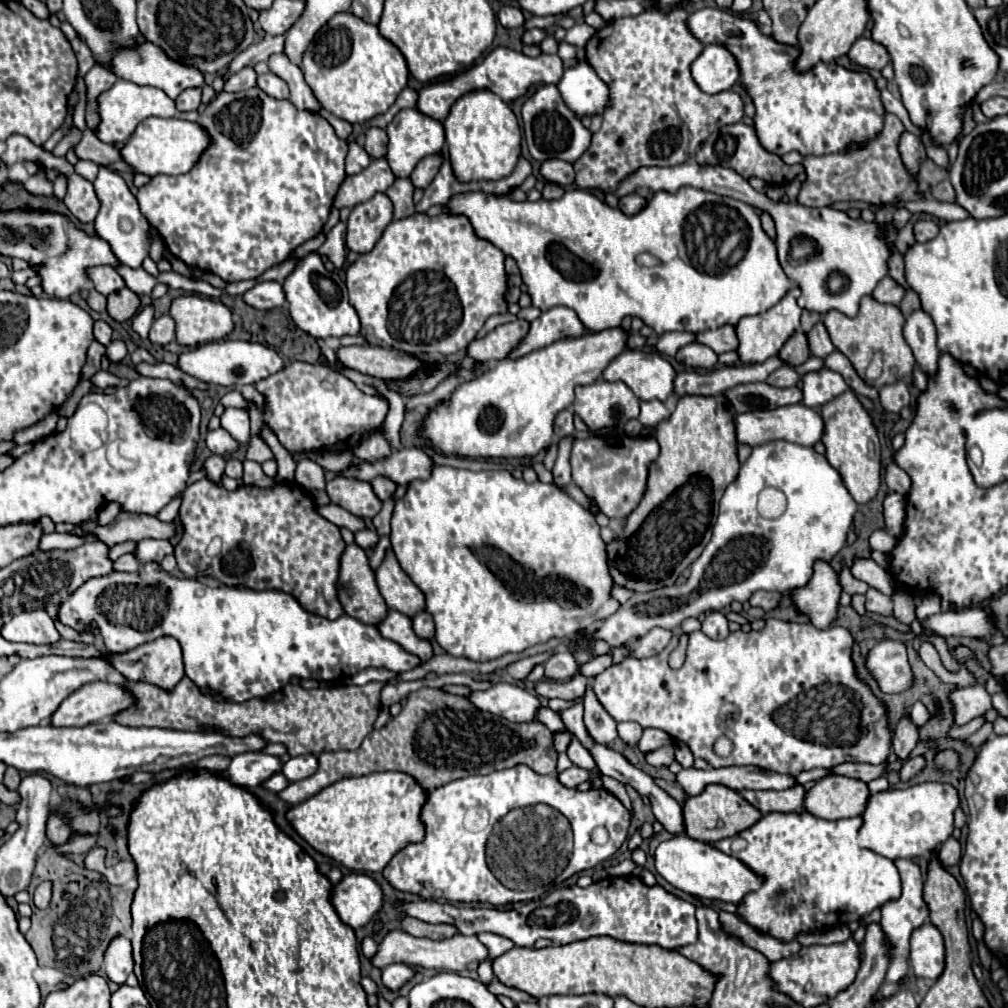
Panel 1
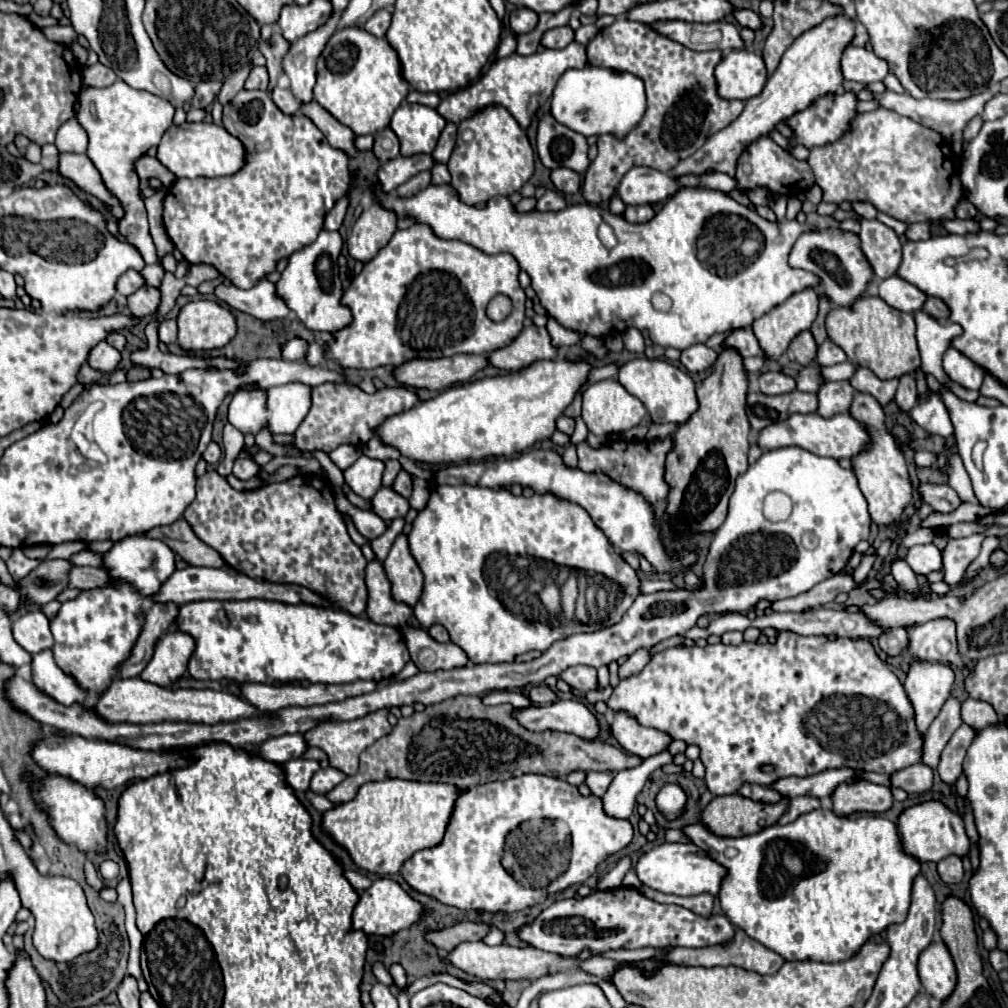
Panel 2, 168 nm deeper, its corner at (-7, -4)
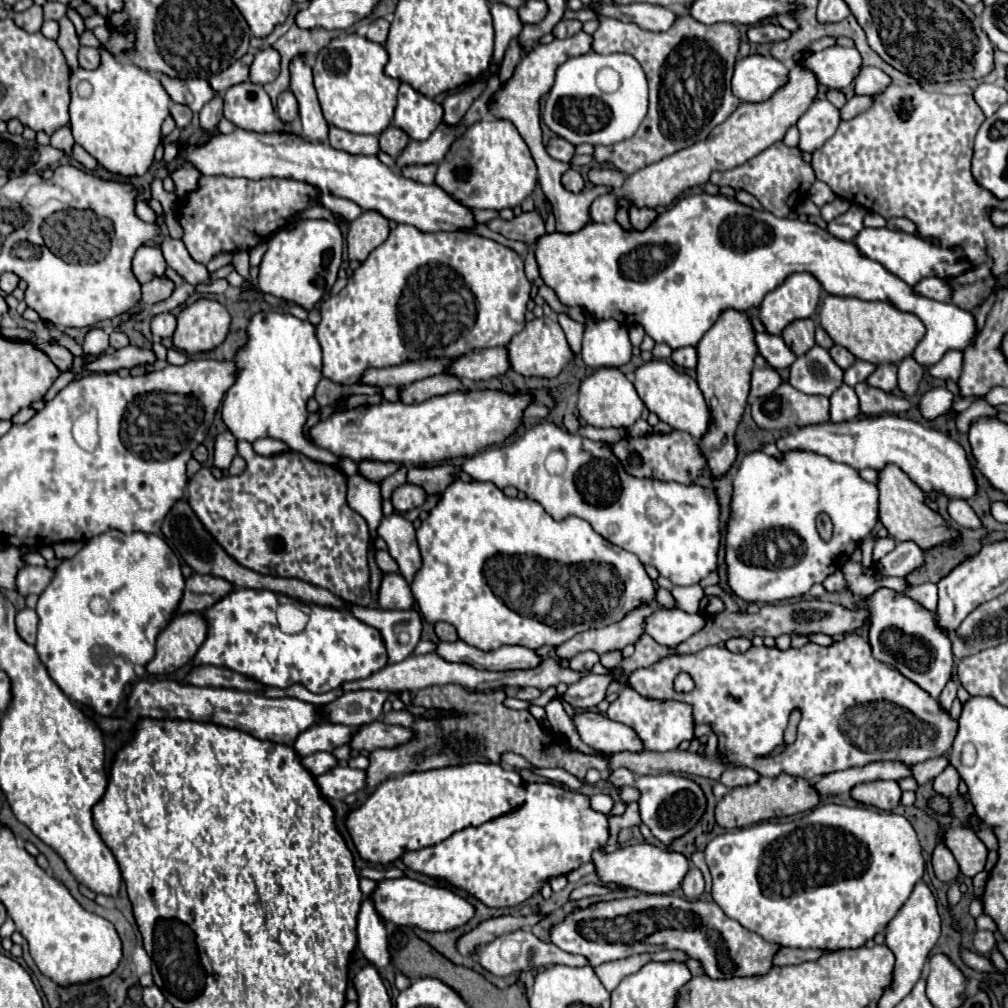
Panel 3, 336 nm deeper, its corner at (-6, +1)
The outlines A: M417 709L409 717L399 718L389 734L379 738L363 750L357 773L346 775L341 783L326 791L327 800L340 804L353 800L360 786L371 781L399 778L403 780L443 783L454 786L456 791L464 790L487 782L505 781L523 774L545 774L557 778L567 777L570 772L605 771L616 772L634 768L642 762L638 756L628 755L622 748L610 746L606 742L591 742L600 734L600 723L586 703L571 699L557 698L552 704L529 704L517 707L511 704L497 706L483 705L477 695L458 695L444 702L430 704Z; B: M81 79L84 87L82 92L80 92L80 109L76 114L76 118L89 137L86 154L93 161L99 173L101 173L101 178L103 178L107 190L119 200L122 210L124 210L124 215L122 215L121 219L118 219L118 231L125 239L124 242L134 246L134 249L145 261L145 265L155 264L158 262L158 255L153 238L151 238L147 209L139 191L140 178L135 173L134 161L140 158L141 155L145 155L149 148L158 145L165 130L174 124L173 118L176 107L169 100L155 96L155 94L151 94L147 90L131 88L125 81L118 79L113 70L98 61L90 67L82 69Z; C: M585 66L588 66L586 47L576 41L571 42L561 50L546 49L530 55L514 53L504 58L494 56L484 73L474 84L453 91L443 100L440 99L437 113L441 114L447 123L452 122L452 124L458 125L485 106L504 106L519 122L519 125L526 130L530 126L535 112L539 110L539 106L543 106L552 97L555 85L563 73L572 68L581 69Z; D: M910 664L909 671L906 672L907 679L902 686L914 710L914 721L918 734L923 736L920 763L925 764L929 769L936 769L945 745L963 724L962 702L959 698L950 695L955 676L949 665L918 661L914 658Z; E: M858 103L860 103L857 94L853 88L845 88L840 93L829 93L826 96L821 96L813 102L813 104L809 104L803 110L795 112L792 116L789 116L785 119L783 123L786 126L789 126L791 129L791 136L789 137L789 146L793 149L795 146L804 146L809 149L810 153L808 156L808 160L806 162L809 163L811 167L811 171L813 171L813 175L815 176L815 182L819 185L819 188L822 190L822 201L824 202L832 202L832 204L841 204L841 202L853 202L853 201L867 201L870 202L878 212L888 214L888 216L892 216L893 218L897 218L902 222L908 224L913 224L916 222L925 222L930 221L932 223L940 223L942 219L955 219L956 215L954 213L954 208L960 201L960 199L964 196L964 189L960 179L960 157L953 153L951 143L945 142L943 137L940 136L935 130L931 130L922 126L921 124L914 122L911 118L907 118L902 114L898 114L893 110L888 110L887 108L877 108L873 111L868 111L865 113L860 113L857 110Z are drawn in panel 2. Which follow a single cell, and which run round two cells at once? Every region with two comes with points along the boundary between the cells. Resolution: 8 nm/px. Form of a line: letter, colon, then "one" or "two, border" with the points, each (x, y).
A: two, border (514, 708), (511, 715), (527, 729), (538, 732), (548, 729), (569, 731), (590, 741)
B: two, border (118, 79), (104, 87), (84, 86)
C: one
D: two, border (949, 694), (938, 713), (928, 725), (923, 736)
E: two, border (859, 112), (853, 120), (852, 129), (837, 141), (826, 145), (818, 145), (809, 150)

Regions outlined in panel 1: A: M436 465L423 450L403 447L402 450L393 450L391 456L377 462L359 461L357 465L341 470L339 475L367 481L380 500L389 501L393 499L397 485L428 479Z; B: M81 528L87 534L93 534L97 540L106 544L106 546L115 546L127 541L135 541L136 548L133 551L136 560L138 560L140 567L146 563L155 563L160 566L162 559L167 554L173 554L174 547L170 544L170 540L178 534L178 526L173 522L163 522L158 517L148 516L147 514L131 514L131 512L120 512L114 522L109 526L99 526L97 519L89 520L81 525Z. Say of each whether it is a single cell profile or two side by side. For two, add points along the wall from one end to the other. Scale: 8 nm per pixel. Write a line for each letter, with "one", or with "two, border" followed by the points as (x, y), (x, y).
A: two, border (370, 482), (377, 475), (386, 475), (396, 485)
B: two, border (169, 541), (167, 539), (145, 538), (140, 539), (136, 543)

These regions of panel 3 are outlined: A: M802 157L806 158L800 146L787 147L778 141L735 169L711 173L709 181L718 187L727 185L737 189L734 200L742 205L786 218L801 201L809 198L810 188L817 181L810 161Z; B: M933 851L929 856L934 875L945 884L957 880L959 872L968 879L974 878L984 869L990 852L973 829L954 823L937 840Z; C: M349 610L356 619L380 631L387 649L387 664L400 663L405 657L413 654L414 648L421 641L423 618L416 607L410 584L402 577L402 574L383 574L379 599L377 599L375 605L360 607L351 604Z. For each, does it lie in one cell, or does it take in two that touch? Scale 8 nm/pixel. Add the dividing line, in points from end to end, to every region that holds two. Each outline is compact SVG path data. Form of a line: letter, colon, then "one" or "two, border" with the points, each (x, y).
A: two, border (737, 190), (743, 189), (749, 192), (759, 203), (761, 209)
B: two, border (940, 840), (953, 854), (960, 871)
C: two, border (375, 606), (385, 609), (415, 607)

